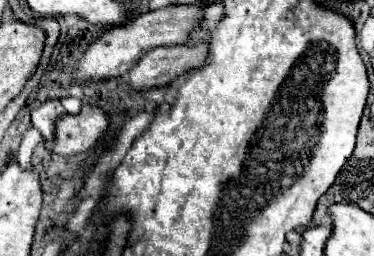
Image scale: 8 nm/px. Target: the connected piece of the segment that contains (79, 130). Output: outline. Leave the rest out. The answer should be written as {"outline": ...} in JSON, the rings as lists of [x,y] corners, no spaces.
{"outline":[[[84,104],[78,114],[64,114],[56,120],[54,148],[60,156],[74,156],[88,152],[96,146],[96,140],[104,136],[108,128],[106,114],[90,104]]]}

